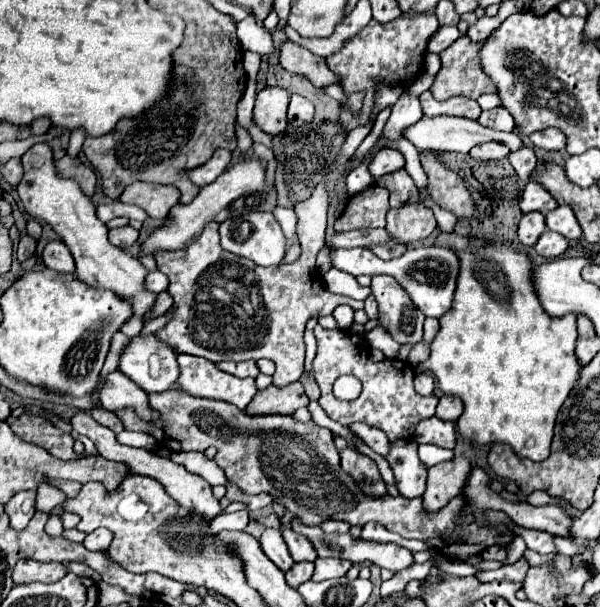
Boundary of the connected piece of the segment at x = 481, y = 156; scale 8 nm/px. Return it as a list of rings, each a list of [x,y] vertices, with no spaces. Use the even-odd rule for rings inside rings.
[[[485,142],[485,144],[473,146],[469,154],[471,154],[471,158],[475,158],[475,160],[499,160],[499,158],[507,156],[509,150],[507,150],[505,144],[499,144],[499,142]]]

